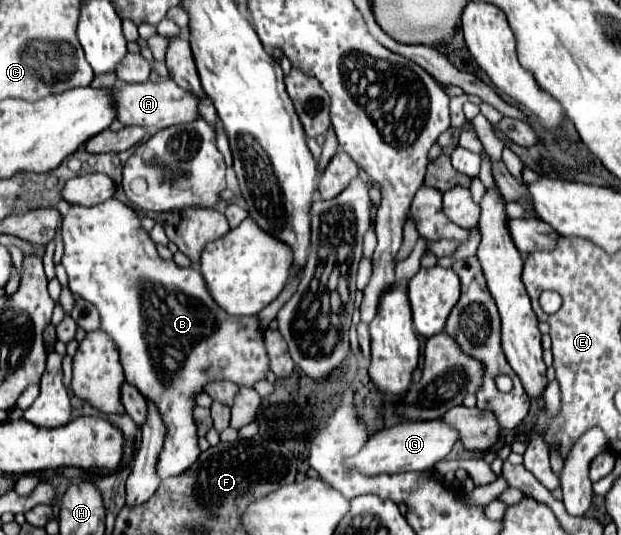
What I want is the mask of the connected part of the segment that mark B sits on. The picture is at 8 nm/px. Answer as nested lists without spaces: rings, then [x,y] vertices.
[[[109,199],[95,207],[73,205],[61,221],[65,253],[61,265],[69,275],[69,289],[91,301],[101,315],[101,329],[107,331],[119,347],[125,379],[151,401],[165,427],[165,447],[159,457],[157,473],[161,479],[183,473],[199,457],[197,425],[193,421],[195,397],[203,393],[207,383],[237,381],[239,387],[249,387],[263,381],[269,371],[269,357],[263,343],[265,327],[257,315],[233,317],[223,311],[211,297],[199,269],[179,267],[171,259],[161,259],[149,233],[141,227],[137,213],[117,201]]]

